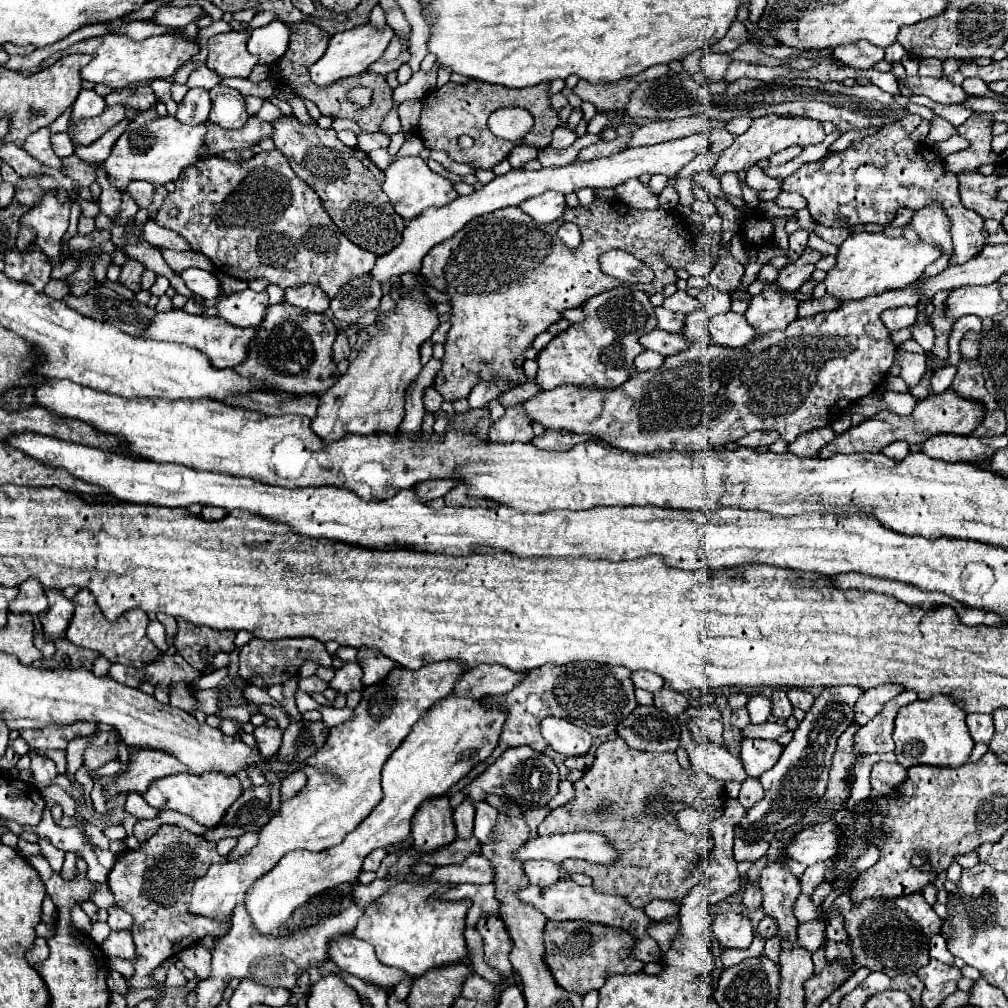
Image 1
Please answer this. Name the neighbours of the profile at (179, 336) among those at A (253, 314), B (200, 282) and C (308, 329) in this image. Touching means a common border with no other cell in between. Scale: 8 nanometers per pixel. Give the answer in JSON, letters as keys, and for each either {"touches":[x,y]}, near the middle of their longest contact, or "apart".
{"A":{"touches":[236,325]},"B":"apart","C":{"touches":[248,348]}}

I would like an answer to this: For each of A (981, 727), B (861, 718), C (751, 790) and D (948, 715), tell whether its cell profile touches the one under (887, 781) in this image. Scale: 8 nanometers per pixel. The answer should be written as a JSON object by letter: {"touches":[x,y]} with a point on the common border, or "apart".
{"A":"apart","B":"apart","C":"apart","D":{"touches":[901,765]}}

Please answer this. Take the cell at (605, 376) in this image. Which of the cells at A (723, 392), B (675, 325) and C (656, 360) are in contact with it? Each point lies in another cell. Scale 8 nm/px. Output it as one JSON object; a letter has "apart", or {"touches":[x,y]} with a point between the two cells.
{"A":{"touches":[587,385]},"B":{"touches":[655,316]},"C":{"touches":[635,360]}}

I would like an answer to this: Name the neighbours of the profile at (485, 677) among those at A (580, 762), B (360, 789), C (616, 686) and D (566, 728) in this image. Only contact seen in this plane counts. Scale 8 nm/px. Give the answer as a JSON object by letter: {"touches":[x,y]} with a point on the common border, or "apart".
{"A":"apart","B":{"touches":[458,680]},"C":{"touches":[508,691]},"D":"apart"}

